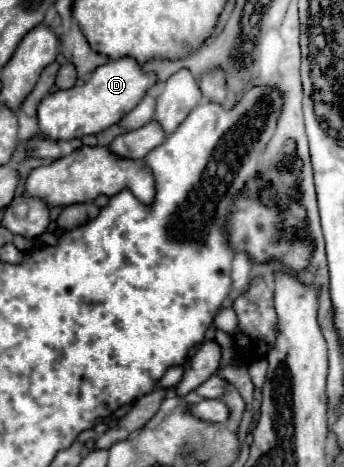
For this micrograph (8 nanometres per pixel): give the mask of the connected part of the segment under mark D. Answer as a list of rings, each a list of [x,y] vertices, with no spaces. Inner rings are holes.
[[[132,57],[108,61],[106,65],[100,65],[84,85],[56,91],[40,101],[38,135],[52,141],[72,141],[82,139],[84,135],[96,135],[116,125],[122,115],[132,111],[154,83],[156,77],[152,73],[142,73],[140,65]]]

